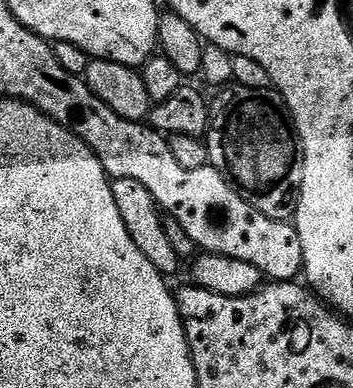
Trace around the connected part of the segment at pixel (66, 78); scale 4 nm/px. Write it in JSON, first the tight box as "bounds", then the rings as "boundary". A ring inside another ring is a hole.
{"bounds":[46,65,305,279],"boundary":[[[53,65],[53,77],[57,77],[57,89],[53,89],[53,101],[49,101],[46,115],[87,143],[103,163],[105,174],[113,181],[136,179],[143,183],[162,210],[179,219],[179,227],[191,235],[198,250],[249,261],[251,267],[269,279],[302,276],[305,260],[296,224],[276,221],[248,205],[244,196],[226,181],[218,169],[206,167],[187,171],[187,167],[179,167],[175,155],[171,155],[168,140],[162,134],[140,121],[128,121],[115,115],[115,111],[94,95],[82,78],[71,76],[59,65]]]}

